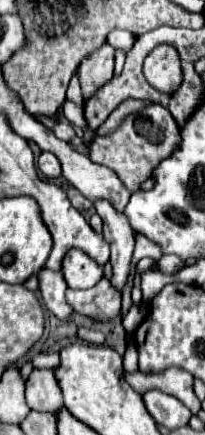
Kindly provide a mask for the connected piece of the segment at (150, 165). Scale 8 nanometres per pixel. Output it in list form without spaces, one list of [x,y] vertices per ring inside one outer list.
[[[154,103],[144,111],[130,115],[120,125],[120,129],[116,129],[112,135],[106,135],[106,137],[96,135],[94,143],[90,145],[90,159],[94,163],[110,167],[120,177],[124,187],[130,193],[136,193],[140,191],[140,185],[152,177],[152,171],[156,169],[156,165],[168,159],[178,147],[180,147],[180,127],[176,125],[168,109]]]

